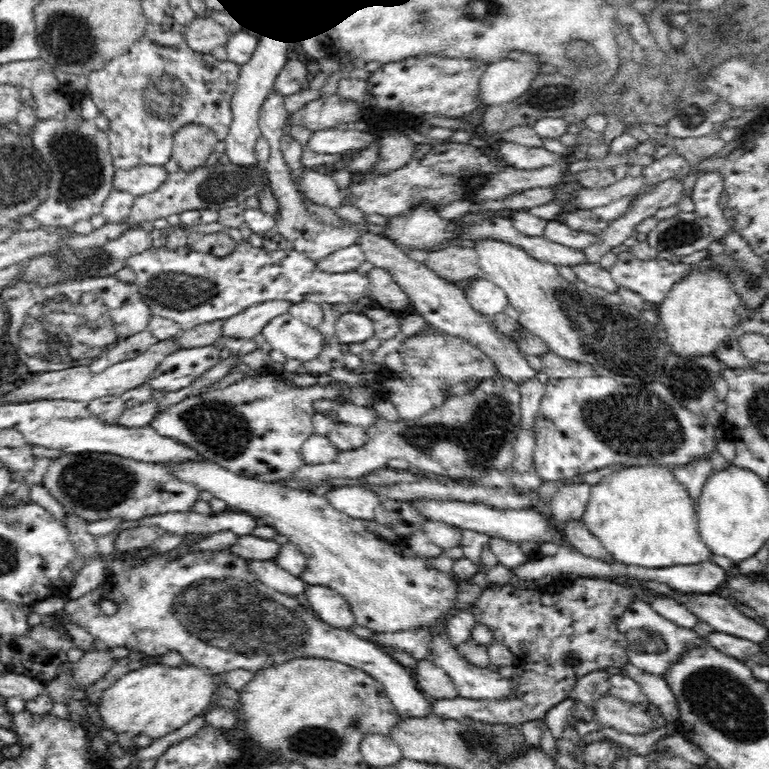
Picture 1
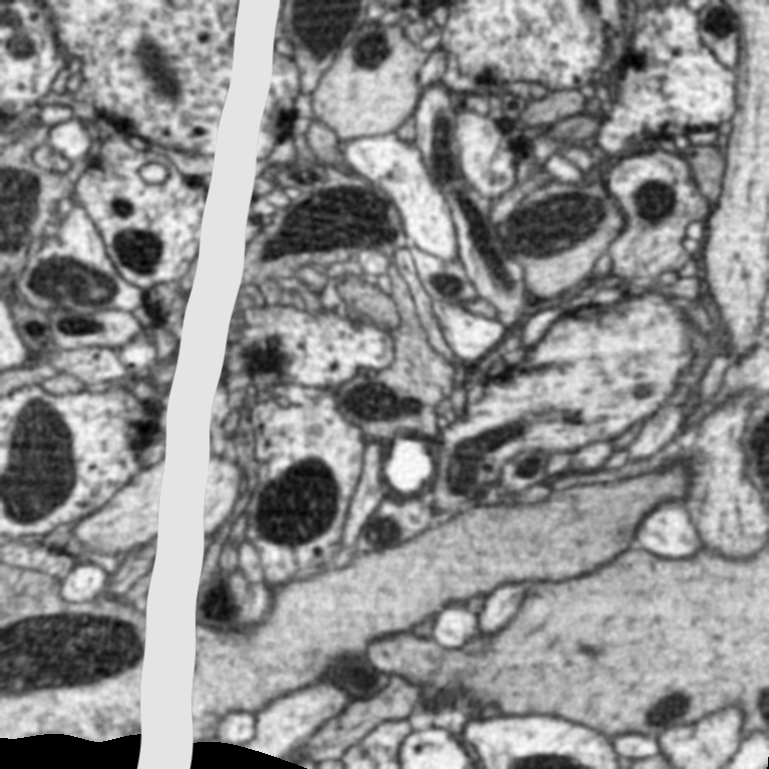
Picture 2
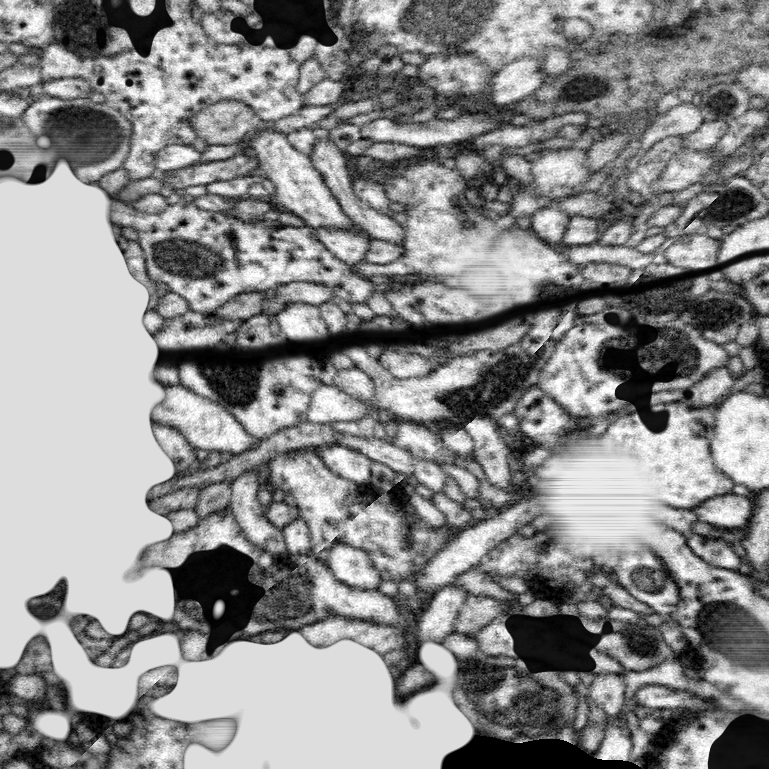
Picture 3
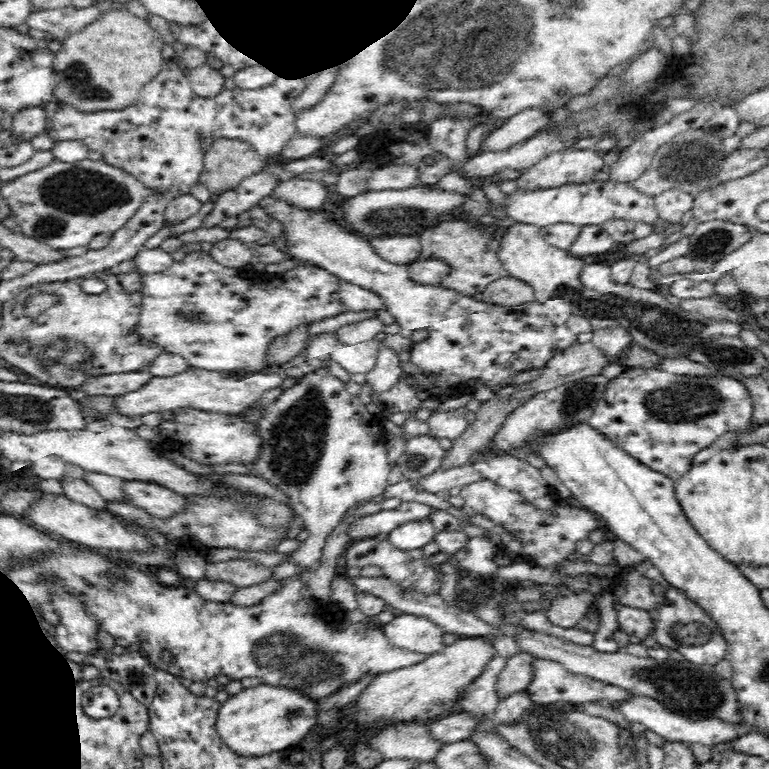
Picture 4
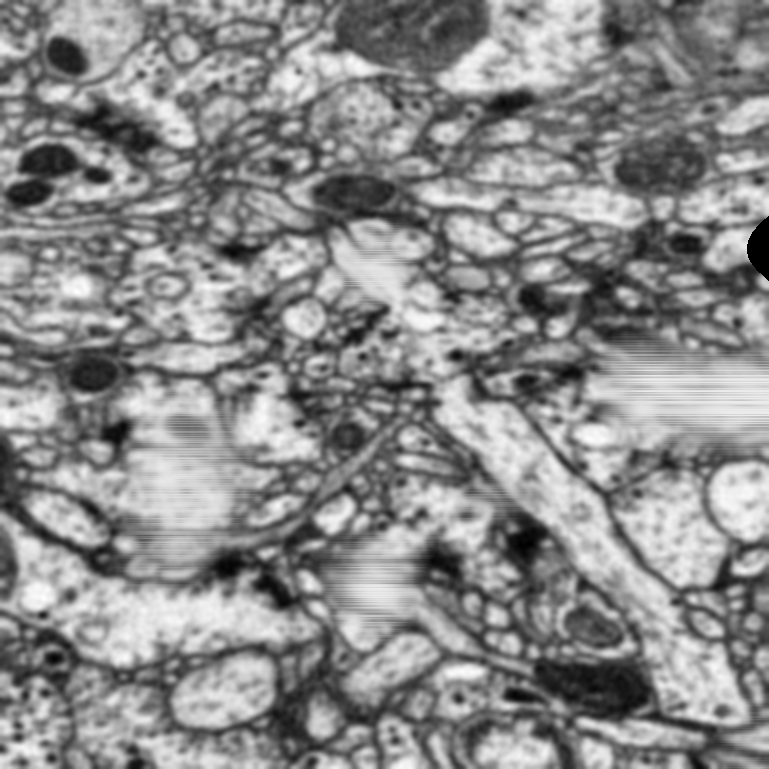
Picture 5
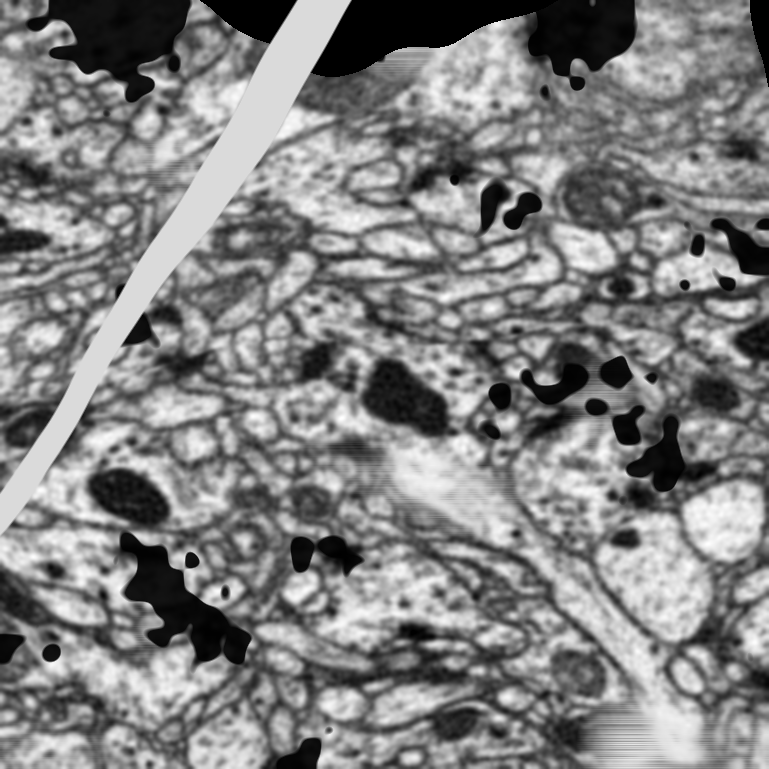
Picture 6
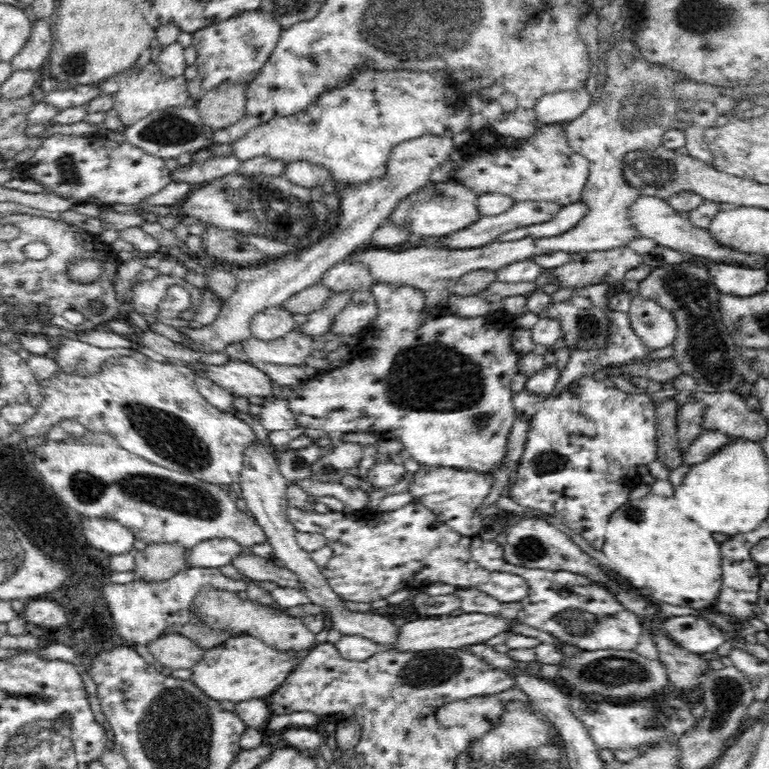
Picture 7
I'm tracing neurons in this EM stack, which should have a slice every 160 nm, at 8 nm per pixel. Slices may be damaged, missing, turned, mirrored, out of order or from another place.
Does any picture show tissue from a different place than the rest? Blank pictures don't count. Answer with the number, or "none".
2

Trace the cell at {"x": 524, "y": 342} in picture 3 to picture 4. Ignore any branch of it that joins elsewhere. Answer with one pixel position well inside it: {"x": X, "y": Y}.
{"x": 612, "y": 342}

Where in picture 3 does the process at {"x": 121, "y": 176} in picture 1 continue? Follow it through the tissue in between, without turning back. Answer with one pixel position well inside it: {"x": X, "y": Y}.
{"x": 173, "y": 158}

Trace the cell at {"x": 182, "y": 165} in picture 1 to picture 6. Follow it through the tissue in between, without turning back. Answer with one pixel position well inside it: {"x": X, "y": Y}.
{"x": 133, "y": 157}

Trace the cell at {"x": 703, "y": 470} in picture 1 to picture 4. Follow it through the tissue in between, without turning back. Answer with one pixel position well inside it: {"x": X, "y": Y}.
{"x": 766, "y": 405}

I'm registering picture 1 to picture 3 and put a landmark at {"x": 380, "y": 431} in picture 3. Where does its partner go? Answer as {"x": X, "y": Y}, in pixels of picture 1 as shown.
{"x": 385, "y": 478}

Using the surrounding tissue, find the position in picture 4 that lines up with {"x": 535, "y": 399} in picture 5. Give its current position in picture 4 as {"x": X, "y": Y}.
{"x": 603, "y": 407}

